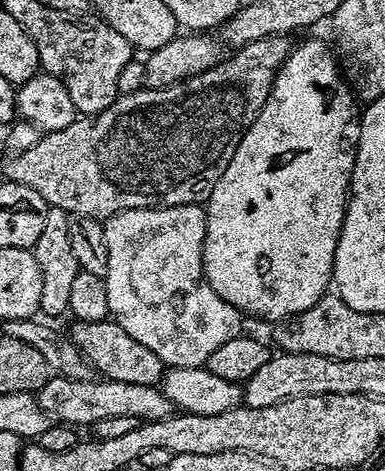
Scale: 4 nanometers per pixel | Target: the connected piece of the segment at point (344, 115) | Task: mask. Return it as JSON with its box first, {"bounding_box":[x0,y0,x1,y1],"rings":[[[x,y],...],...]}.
{"bounding_box":[203,40,361,322],"rings":[[[305,40],[301,45],[290,51],[285,64],[277,71],[277,77],[273,83],[271,94],[259,110],[255,122],[241,135],[241,141],[235,146],[235,154],[231,154],[231,162],[227,162],[227,170],[219,174],[219,182],[215,182],[215,190],[211,190],[208,200],[203,207],[205,209],[205,241],[203,242],[203,270],[211,290],[223,298],[223,302],[231,302],[246,317],[258,316],[261,320],[273,320],[272,322],[284,322],[290,316],[297,316],[303,310],[315,306],[321,297],[326,295],[333,278],[333,263],[335,262],[335,250],[339,242],[341,227],[345,221],[345,205],[349,198],[349,183],[355,166],[355,154],[359,146],[359,134],[361,133],[361,117],[359,104],[355,99],[348,83],[343,79],[339,71],[339,60],[334,49],[329,48],[321,40]]]}

